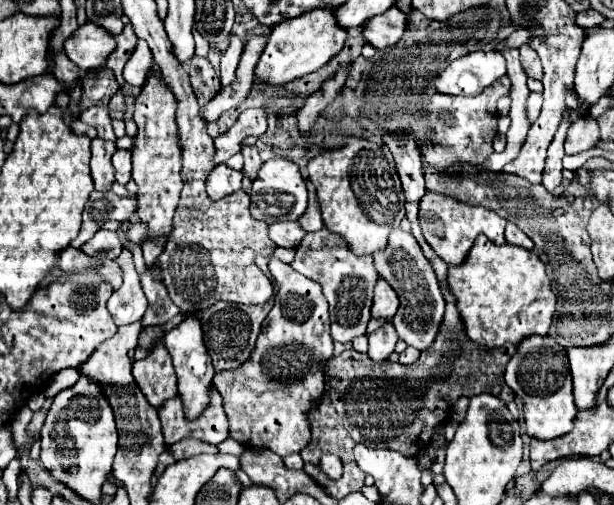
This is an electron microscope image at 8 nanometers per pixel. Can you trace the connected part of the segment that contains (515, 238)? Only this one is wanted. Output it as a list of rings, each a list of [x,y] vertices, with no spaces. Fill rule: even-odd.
[[[507,223],[505,229],[505,241],[517,247],[525,247],[525,249],[533,249],[533,241],[515,225],[515,223]]]

